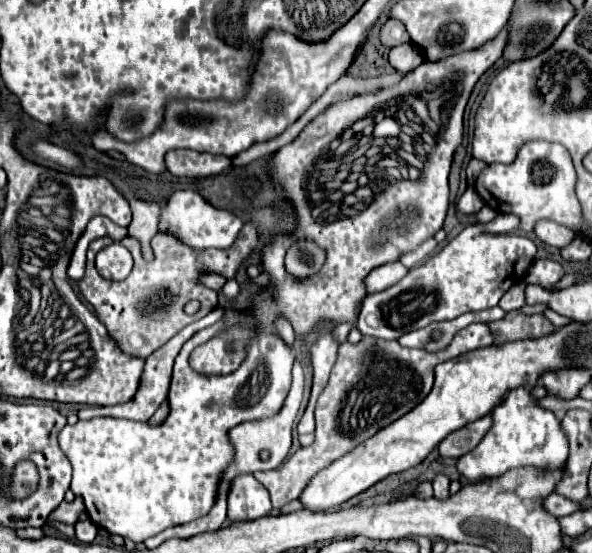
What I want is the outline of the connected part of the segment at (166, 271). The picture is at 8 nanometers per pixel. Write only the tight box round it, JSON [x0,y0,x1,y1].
[78,222,256,358]

